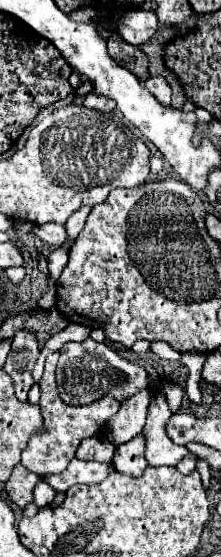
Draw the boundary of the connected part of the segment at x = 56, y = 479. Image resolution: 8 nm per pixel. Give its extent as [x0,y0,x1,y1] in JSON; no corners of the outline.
[45,458,111,492]

